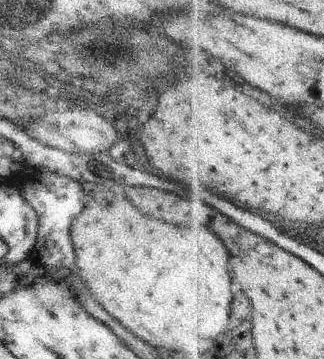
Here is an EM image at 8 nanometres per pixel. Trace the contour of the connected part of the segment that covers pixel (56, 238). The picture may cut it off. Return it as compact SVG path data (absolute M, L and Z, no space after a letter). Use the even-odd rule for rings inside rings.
M50 171L40 172L36 173L36 181L34 179L26 181L24 187L19 190L20 196L32 205L39 217L37 241L34 245L34 248L40 251L38 265L48 272L59 268L73 270L76 255L71 239L71 226L88 204L91 189L83 190L83 188L89 187L85 187L70 177Z

